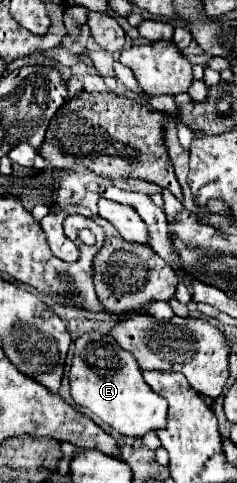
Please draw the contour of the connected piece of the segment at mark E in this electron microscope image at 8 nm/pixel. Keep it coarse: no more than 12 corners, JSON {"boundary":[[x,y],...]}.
{"boundary":[[92,331],[70,367],[74,403],[120,435],[162,429],[168,403],[136,359]]}

